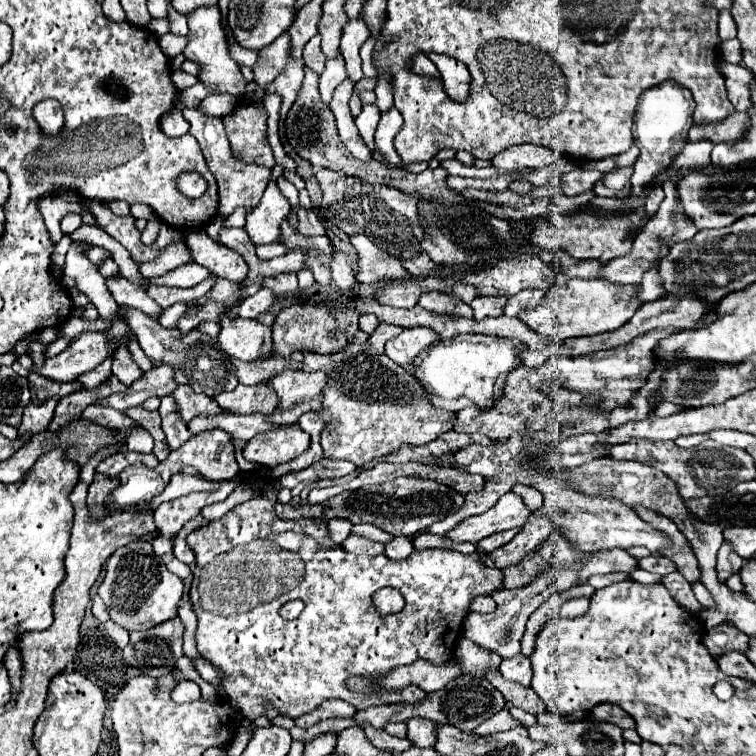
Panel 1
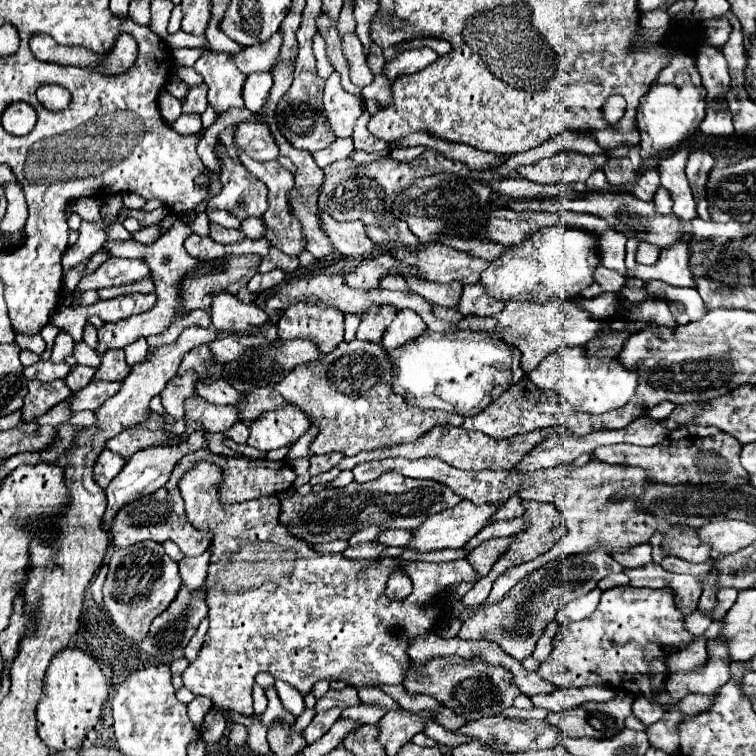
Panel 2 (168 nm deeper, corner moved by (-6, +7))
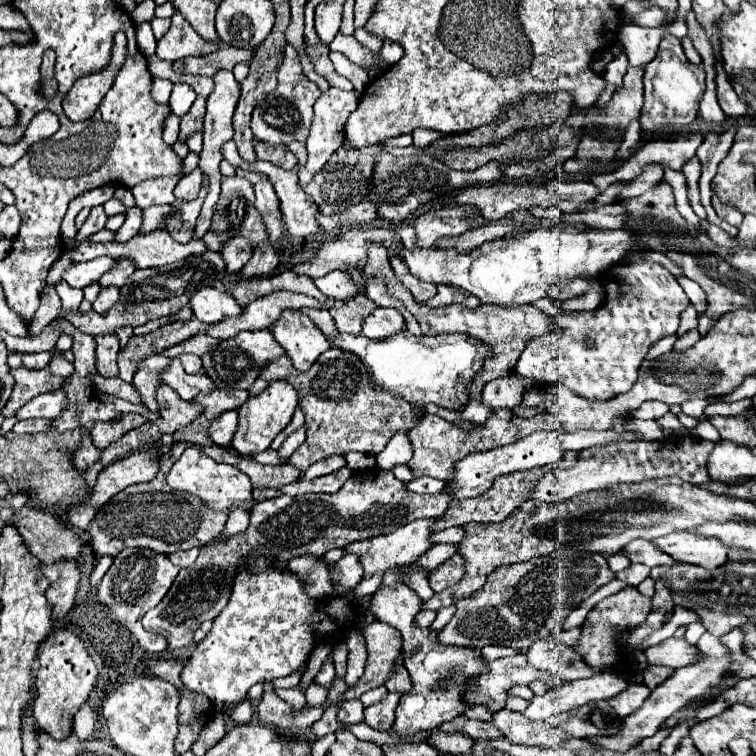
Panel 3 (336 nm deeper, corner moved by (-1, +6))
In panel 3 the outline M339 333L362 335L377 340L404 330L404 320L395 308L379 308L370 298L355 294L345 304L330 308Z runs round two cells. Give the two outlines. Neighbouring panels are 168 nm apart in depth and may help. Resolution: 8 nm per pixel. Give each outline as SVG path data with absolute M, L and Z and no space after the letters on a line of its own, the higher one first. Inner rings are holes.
M355 294L350 299L346 299L345 304L330 308L329 314L339 333L360 335L363 319L371 314L375 308L377 306L371 302L370 298Z
M375 308L362 322L360 335L377 340L404 330L404 320L395 308Z

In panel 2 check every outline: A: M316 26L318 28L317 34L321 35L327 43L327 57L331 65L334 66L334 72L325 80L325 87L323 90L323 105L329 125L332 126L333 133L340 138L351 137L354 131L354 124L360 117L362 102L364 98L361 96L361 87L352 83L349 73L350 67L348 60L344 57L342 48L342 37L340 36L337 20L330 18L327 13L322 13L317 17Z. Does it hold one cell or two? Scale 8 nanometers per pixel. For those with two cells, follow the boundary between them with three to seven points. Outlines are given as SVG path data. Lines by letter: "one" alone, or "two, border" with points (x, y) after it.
A: two, border (336, 70), (340, 77), (340, 84), (348, 92), (360, 96)

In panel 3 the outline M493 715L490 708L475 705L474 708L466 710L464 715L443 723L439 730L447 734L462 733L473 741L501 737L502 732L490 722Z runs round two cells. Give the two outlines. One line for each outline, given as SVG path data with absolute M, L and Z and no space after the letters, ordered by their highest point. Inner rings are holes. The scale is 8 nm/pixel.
M475 705L474 708L466 710L465 717L470 719L479 719L484 721L491 721L493 719L494 712L482 705Z
M465 715L457 716L453 720L443 723L439 730L447 734L462 733L469 736L473 741L497 738L502 735L502 732L492 722L470 719Z

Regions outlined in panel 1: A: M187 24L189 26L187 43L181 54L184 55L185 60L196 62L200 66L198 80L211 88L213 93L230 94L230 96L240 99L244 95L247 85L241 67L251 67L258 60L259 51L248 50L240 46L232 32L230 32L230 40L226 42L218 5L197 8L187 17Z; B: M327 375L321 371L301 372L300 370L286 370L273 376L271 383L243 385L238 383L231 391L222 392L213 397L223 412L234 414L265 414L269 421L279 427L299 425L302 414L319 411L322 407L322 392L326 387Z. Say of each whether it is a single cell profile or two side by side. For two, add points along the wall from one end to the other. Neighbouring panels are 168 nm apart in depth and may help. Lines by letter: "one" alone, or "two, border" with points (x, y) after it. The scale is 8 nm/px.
A: two, border (227, 42), (228, 54), (241, 66)
B: two, border (269, 383), (277, 398), (277, 405), (268, 414)

